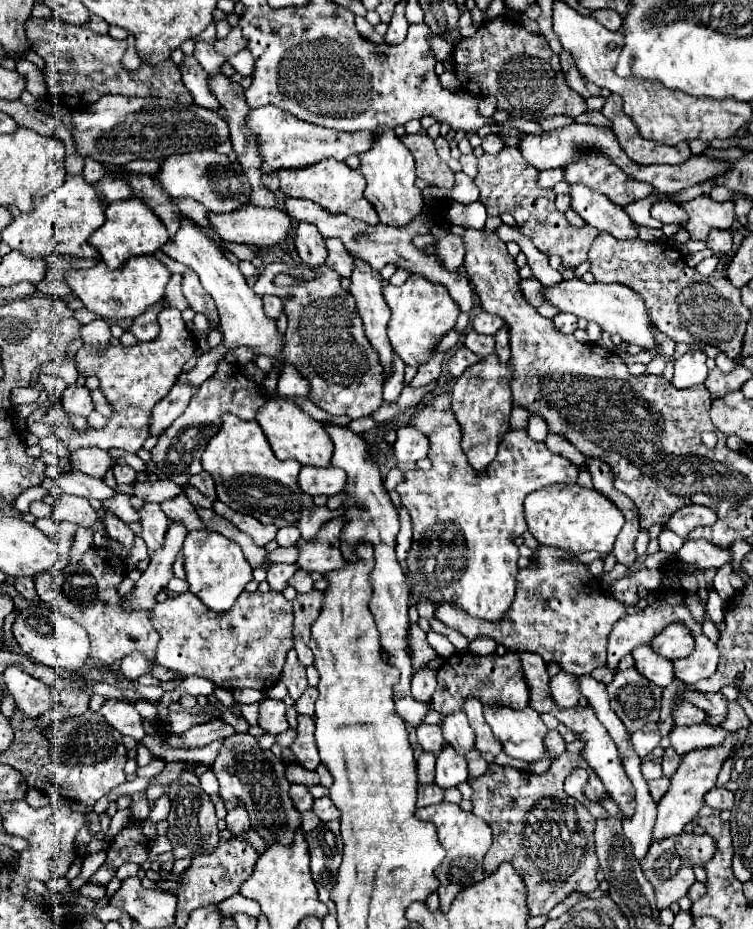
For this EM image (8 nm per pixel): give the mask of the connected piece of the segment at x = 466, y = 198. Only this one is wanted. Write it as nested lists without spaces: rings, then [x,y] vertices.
[[[455,173],[455,187],[451,191],[439,191],[439,189],[427,187],[425,197],[449,197],[453,201],[467,205],[479,199],[479,189],[471,177],[467,177],[465,173]]]

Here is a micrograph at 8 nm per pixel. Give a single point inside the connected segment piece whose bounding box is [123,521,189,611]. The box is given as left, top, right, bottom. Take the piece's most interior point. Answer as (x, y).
(160, 571)

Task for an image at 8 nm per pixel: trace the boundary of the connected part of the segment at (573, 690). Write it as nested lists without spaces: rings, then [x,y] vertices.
[[[559,671],[551,683],[549,683],[549,689],[551,689],[551,699],[553,703],[557,703],[559,707],[563,709],[569,709],[569,707],[577,707],[579,705],[579,699],[581,699],[581,693],[579,693],[579,687],[575,683],[577,677],[565,673],[565,671]]]

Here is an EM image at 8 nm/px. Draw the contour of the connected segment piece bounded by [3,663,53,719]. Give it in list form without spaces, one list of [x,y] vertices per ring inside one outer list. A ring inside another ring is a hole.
[[[13,663],[5,669],[3,673],[5,685],[9,689],[9,693],[13,695],[17,707],[27,715],[37,719],[41,713],[45,713],[47,709],[53,707],[53,699],[49,693],[49,687],[31,677],[19,663]]]

